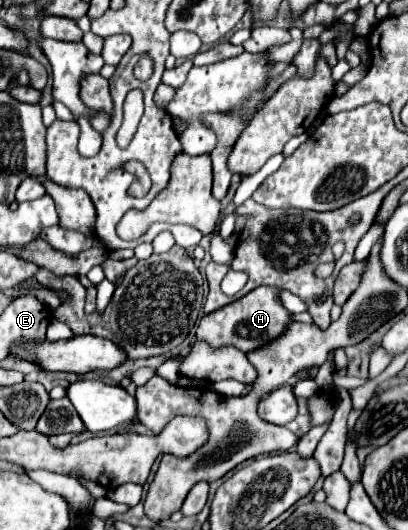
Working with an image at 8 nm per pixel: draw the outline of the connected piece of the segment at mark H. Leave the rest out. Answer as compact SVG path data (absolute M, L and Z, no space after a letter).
M260 286L248 292L244 298L204 316L200 320L196 338L208 342L212 348L234 346L246 354L260 346L266 346L270 340L276 340L276 336L282 336L284 328L292 324L292 314L282 306L278 292L280 290L274 286Z

